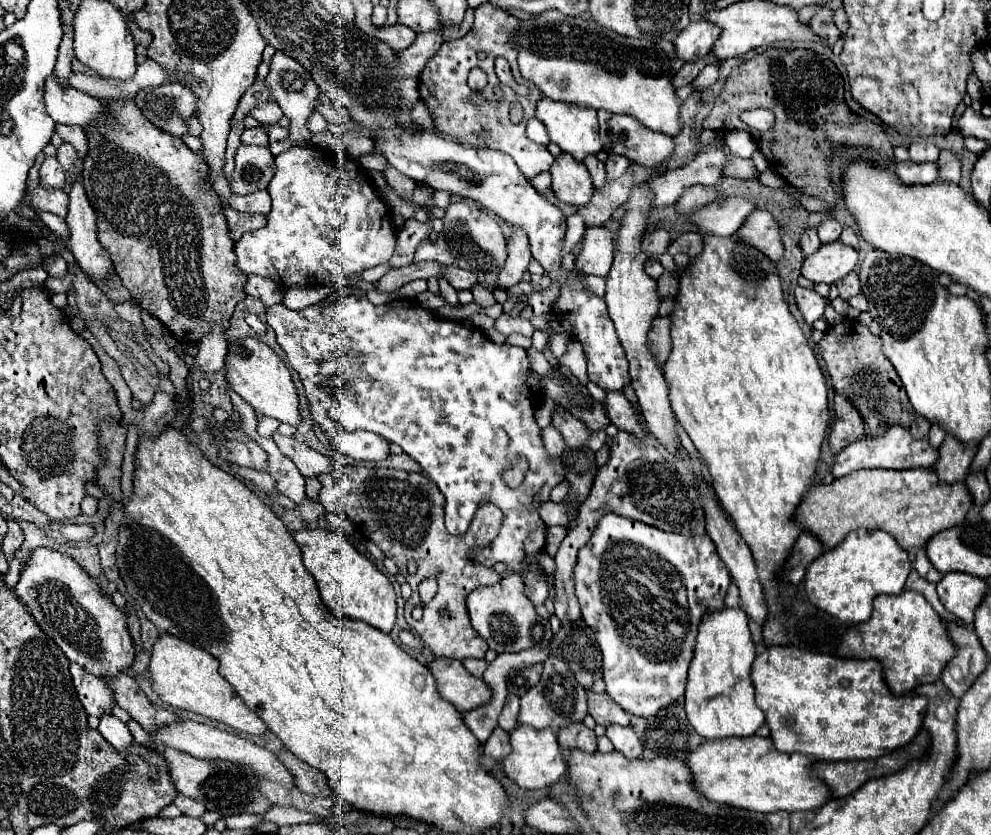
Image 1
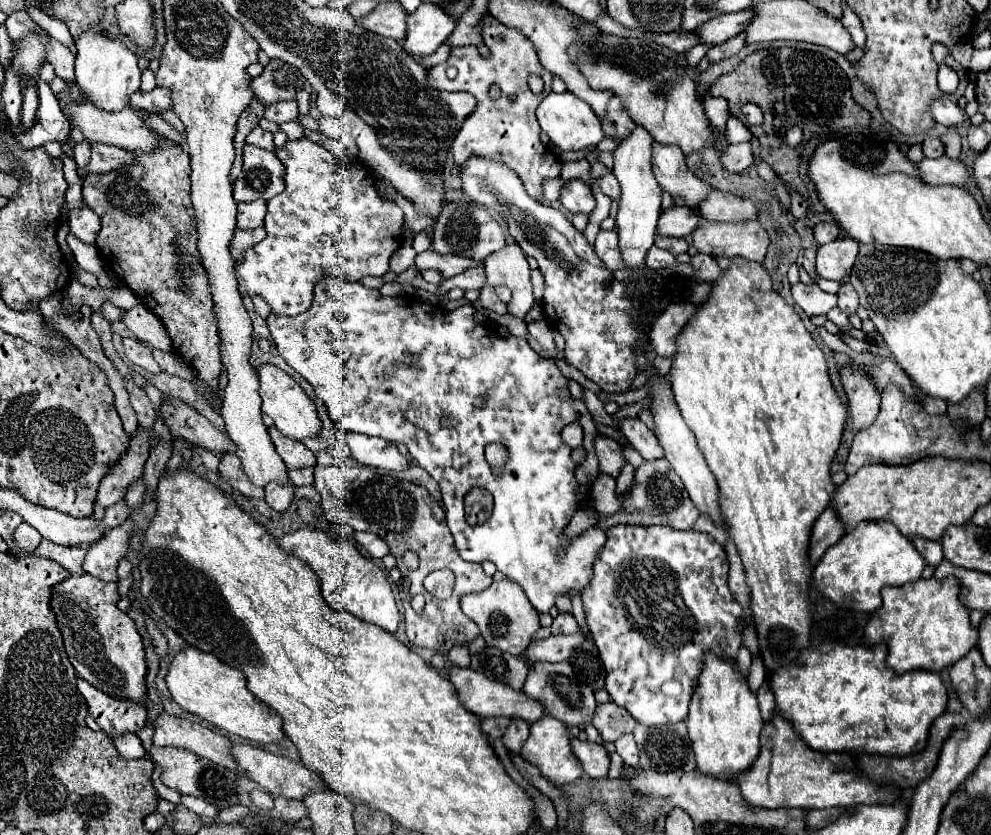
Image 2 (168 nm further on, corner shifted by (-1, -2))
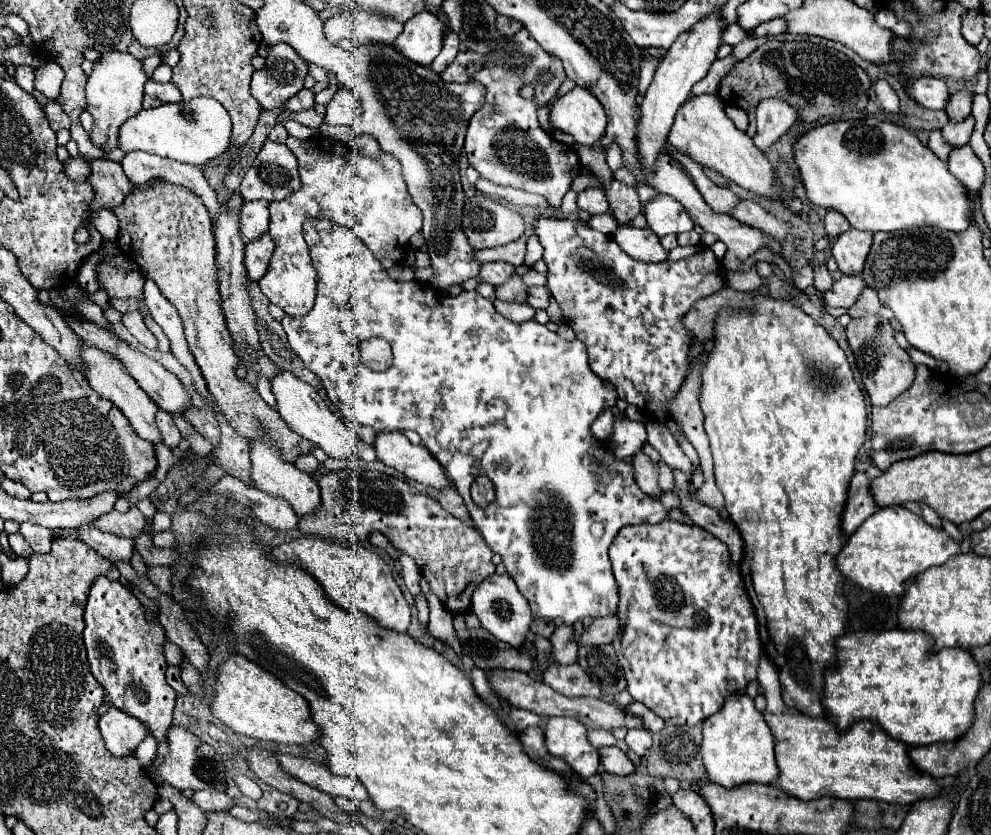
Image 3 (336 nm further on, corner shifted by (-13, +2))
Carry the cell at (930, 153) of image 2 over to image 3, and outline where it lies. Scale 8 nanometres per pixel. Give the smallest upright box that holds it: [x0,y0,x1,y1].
[941,116,975,146]

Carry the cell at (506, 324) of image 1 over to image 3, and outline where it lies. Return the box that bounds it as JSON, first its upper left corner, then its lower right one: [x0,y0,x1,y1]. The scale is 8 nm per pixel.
[527,286,551,310]

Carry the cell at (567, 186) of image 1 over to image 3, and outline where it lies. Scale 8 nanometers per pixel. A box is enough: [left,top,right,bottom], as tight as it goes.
[577,188,609,214]

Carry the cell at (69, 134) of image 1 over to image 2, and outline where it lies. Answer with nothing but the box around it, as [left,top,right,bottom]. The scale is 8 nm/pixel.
[79,142,133,176]

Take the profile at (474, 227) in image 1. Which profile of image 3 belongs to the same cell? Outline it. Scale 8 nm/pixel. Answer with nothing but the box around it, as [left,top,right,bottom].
[463,196,525,250]

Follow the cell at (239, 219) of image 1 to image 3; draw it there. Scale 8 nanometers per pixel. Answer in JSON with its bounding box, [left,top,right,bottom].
[245,234,275,280]

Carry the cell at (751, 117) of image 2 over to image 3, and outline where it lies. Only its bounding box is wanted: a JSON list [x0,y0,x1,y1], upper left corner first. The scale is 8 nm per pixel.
[753,100,797,150]

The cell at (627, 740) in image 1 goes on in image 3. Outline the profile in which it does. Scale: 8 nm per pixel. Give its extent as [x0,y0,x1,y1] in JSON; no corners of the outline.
[625,730,651,756]

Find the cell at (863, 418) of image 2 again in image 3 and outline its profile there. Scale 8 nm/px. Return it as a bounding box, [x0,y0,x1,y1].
[847,316,915,406]

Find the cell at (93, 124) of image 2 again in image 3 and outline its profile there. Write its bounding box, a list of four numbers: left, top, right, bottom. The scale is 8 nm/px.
[119,96,231,166]

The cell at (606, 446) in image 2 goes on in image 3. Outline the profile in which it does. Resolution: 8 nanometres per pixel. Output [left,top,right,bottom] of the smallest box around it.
[633,452,663,498]

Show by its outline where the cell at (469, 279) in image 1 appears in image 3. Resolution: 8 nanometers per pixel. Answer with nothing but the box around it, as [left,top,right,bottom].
[481,262,515,286]

